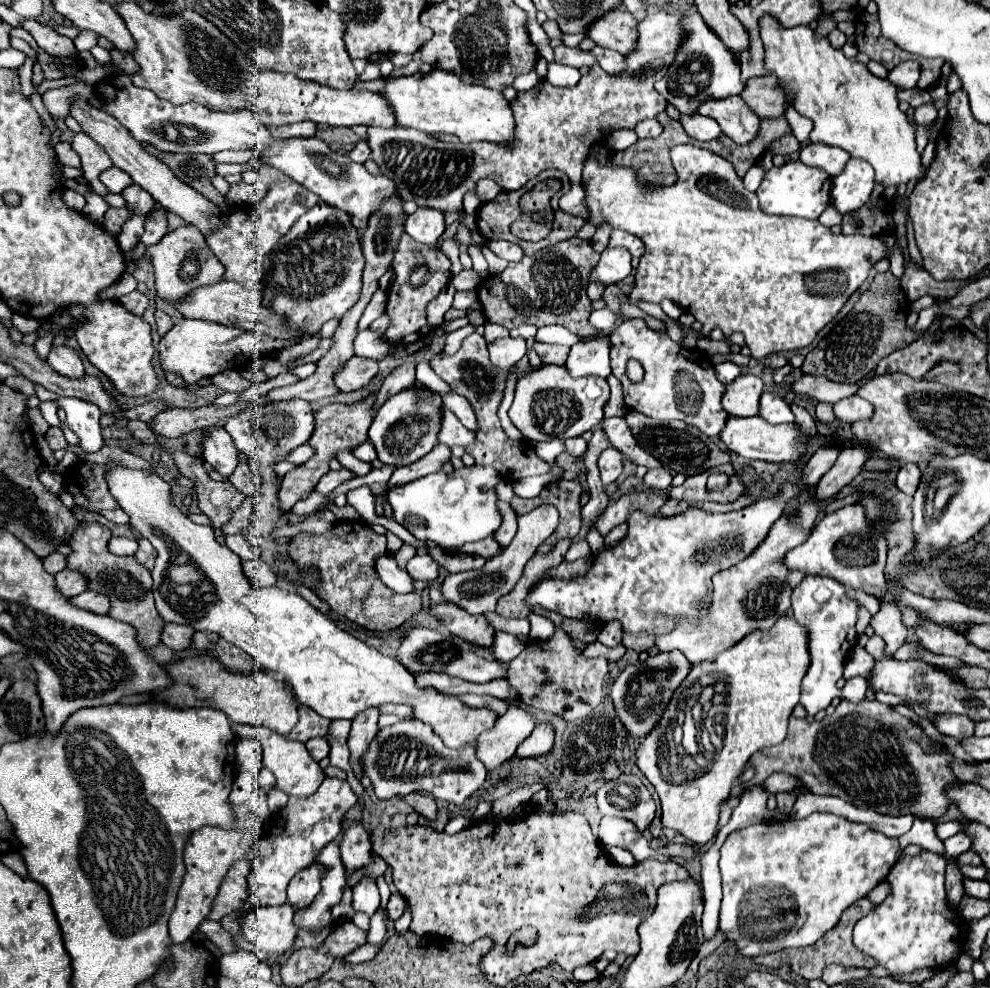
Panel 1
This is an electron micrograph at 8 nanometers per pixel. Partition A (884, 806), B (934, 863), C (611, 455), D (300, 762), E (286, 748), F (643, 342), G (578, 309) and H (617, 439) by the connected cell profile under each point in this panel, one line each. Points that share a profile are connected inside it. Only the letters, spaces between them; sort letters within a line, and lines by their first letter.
A
B
C
D E
F
G
H

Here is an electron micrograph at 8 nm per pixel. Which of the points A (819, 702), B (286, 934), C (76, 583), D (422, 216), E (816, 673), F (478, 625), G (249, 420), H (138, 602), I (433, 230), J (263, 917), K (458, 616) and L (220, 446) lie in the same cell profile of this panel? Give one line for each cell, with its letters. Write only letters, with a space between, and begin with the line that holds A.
A E
B J
C
D I
F K
G
H
L

